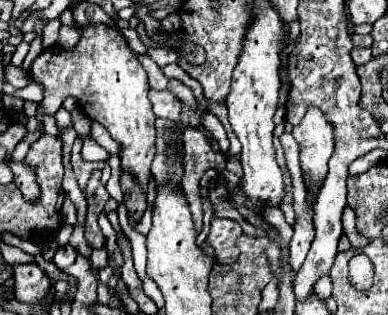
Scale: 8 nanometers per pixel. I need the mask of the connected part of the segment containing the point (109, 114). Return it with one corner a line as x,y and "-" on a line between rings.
90,23
82,27
80,41
72,49
50,47
42,51
34,61
34,73
30,67
30,79
44,87
44,101
36,113
42,121
44,113
56,113
66,95
78,99
84,113
106,127
114,141
122,145
120,161
126,171
134,171
138,181
146,189
150,177
150,163
154,159
156,115
148,99
148,77
144,67
132,49
126,47
126,39
112,25

